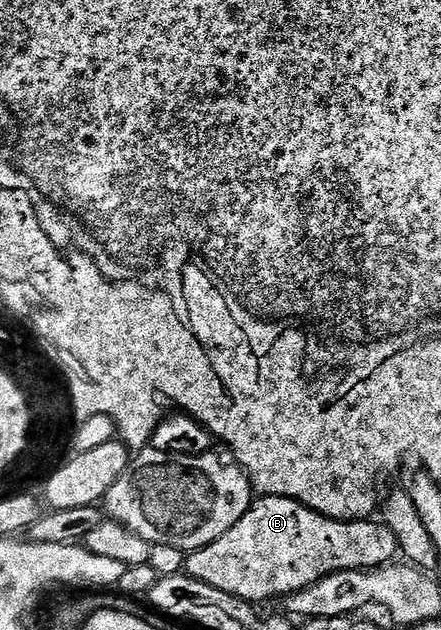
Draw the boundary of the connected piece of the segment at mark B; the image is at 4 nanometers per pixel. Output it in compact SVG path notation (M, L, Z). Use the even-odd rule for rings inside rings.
M266 495L258 498L249 512L227 533L208 546L190 552L186 556L184 570L199 582L235 597L248 599L254 605L261 605L264 599L280 600L284 596L294 595L296 591L307 589L336 571L372 571L387 567L398 555L395 533L391 533L391 529L387 529L383 522L372 518L348 521L329 519L294 499Z

